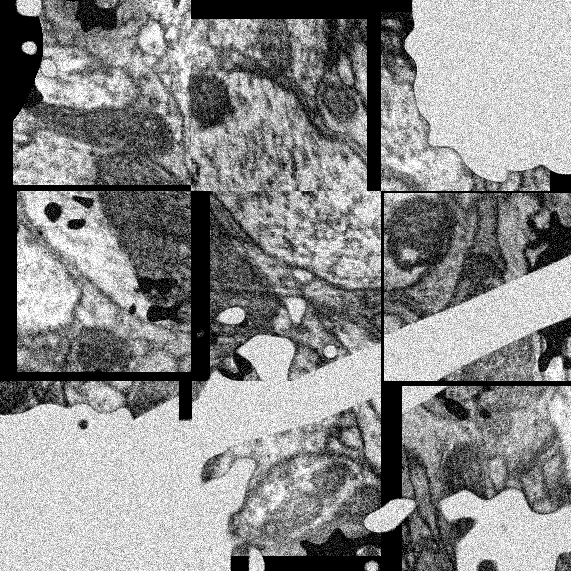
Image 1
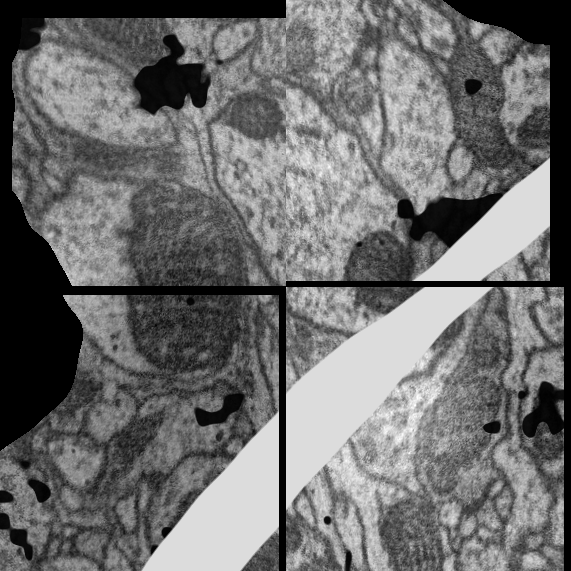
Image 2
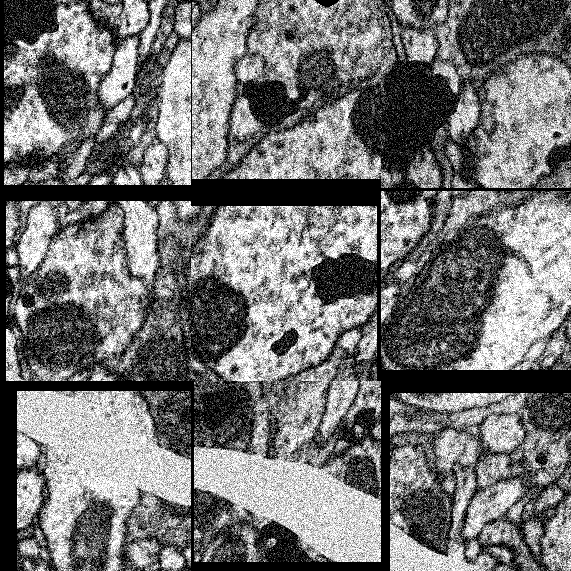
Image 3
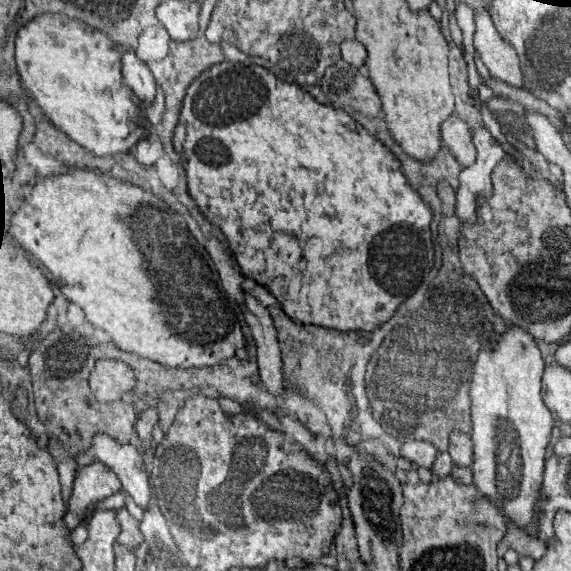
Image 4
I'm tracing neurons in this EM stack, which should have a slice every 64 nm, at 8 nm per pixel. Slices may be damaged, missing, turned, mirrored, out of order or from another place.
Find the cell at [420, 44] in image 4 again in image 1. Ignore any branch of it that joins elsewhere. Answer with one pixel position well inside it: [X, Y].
[403, 116]

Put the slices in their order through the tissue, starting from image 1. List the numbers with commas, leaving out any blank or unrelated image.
1, 2, 3, 4

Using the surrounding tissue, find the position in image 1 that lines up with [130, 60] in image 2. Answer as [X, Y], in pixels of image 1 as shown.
[101, 38]

